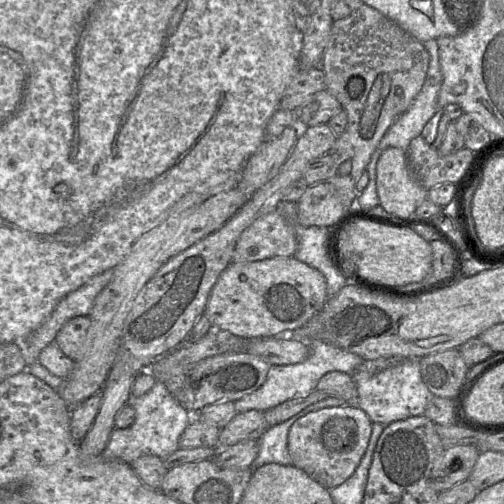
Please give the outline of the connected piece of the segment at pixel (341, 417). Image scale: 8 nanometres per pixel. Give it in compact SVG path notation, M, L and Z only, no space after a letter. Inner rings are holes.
M355 404L322 408L306 414L291 426L288 451L293 465L331 489L354 473L366 451L371 432L371 419Z

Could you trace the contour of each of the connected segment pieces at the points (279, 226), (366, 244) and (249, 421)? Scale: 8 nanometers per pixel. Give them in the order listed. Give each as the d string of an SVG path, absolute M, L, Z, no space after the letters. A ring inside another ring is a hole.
M277 210L254 220L239 236L232 262L259 261L276 256L291 257L297 249L293 227Z
M358 217L341 226L333 240L332 250L341 262L361 277L394 286L420 282L432 264L432 247L428 238L409 228L395 228Z
M250 410L238 413L220 430L218 444L215 448L220 450L240 441L258 440L268 428L264 412Z

